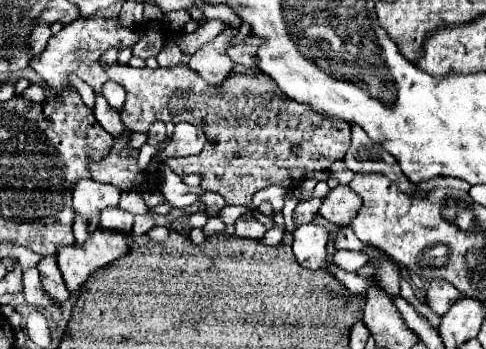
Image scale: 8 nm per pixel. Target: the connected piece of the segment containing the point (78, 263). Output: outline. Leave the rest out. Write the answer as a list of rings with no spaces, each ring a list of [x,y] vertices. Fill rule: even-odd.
[[[98,228],[84,244],[60,246],[56,250],[56,258],[68,290],[78,290],[96,268],[114,262],[126,252],[128,240],[122,232]]]

